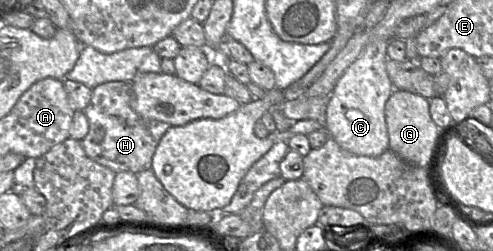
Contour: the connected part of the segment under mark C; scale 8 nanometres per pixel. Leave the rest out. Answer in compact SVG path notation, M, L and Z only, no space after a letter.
M374 39L345 70L329 96L324 116L324 129L345 151L377 157L389 150L385 105L394 86L386 70L388 39Z

